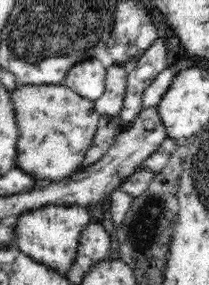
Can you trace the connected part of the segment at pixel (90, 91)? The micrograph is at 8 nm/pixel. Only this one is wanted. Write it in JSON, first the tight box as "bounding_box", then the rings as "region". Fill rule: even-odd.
{"bounding_box":[63,58,107,101],"region":[[[97,58],[80,60],[66,73],[63,84],[94,101],[104,94],[106,74],[107,68]]]}

